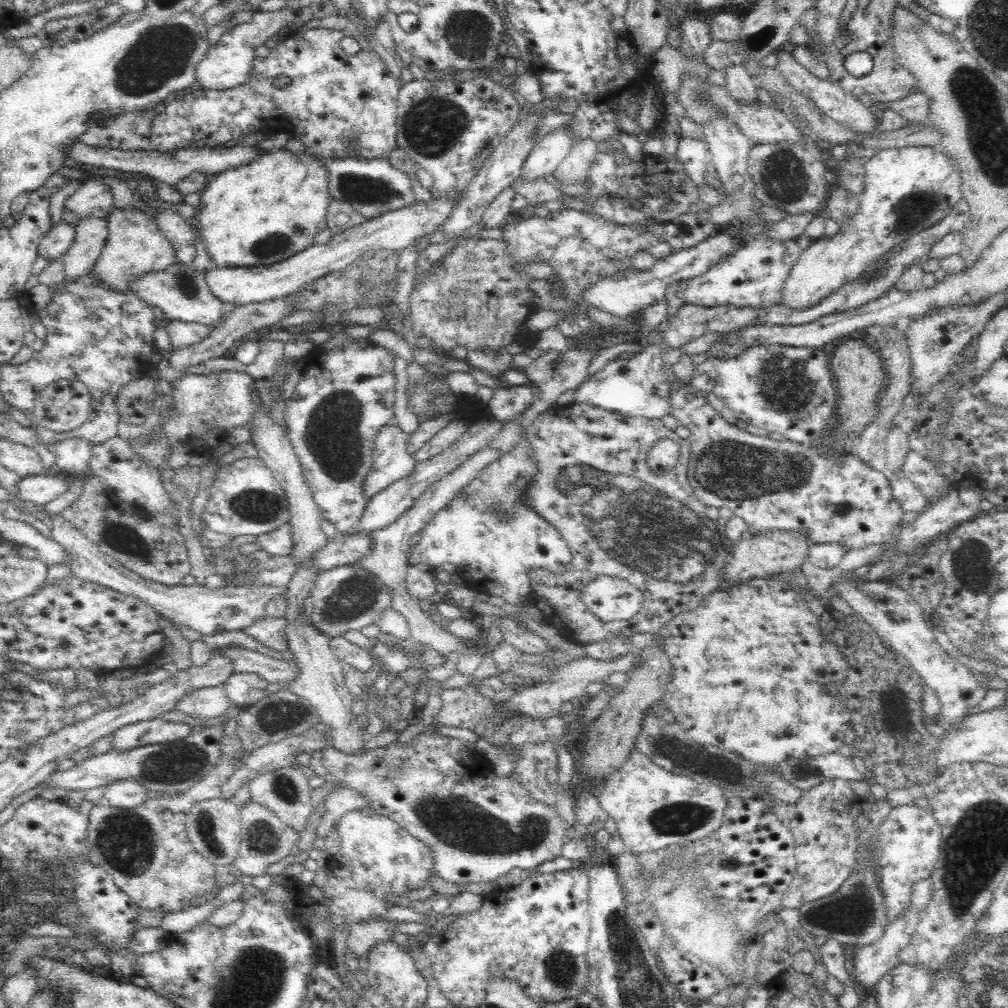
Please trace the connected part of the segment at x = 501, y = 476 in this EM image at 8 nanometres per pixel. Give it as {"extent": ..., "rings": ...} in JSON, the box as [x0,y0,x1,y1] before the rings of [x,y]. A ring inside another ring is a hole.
{"extent":[407,434,571,609],"rings":[[[524,434],[508,454],[500,456],[496,462],[480,470],[478,476],[468,486],[459,490],[457,495],[442,510],[436,512],[432,520],[420,530],[420,540],[411,548],[407,560],[409,564],[416,565],[423,562],[436,567],[444,562],[450,562],[456,566],[455,572],[462,582],[474,590],[500,596],[506,603],[515,604],[521,609],[534,605],[528,572],[544,569],[554,574],[562,574],[570,570],[571,552],[556,528],[522,501],[524,490],[531,484],[537,472],[535,460],[530,456],[532,456],[532,447],[528,445],[528,434]],[[498,508],[505,510],[507,514],[505,521],[496,515]]]}

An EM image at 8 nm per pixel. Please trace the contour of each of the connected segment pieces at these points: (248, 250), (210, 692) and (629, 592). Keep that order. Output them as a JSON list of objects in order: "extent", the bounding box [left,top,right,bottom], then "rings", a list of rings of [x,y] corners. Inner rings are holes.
[{"extent":[194,148,331,268],"rings":[[[274,148],[246,164],[212,176],[201,195],[194,219],[199,222],[207,252],[215,266],[238,268],[276,264],[314,245],[316,234],[327,228],[326,210],[331,198],[324,160],[324,157],[306,152],[298,155]]]},{"extent":[174,685,229,720],"rings":[[[218,685],[205,690],[197,689],[188,692],[184,698],[176,702],[174,709],[180,710],[182,714],[188,714],[194,718],[198,716],[204,720],[207,715],[226,713],[229,705],[227,692],[221,685]]]},{"extent":[580,575,643,623],"rings":[[[598,575],[583,588],[580,598],[602,623],[632,620],[643,607],[643,593],[614,576]]]}]

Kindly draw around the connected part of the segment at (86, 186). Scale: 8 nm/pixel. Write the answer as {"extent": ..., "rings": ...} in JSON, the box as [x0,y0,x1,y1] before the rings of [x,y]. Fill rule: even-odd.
{"extent":[64,181,114,219],"rings":[[[83,181],[76,192],[66,200],[64,207],[68,208],[80,219],[88,217],[107,218],[114,209],[113,194],[104,183],[98,181]]]}

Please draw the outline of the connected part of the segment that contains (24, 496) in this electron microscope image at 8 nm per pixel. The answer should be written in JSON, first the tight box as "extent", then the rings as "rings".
{"extent":[16,475,70,505],"rings":[[[29,475],[16,482],[16,490],[21,500],[45,505],[58,498],[70,485],[70,477],[66,475]]]}

